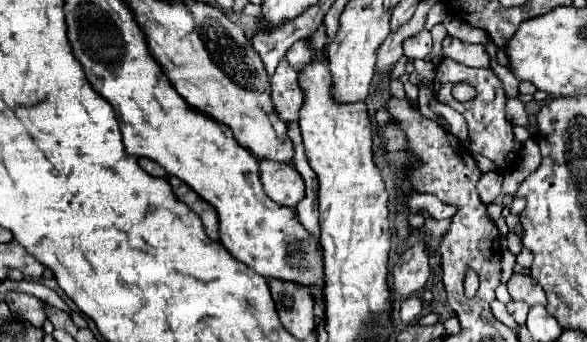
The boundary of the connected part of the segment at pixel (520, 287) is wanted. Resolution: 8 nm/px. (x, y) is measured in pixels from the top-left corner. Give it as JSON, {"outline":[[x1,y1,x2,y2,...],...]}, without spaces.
{"outline":[[515,273,509,279,509,293,515,301,525,301,527,305,545,305,545,291,541,285,527,273]]}

